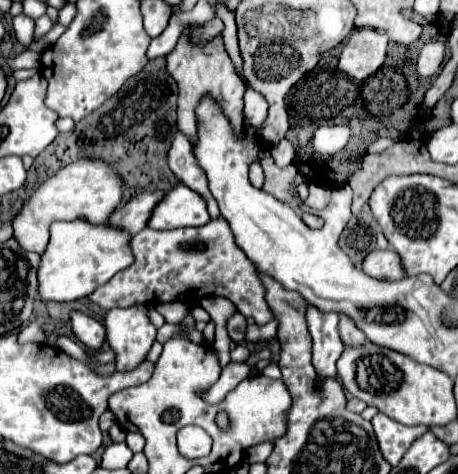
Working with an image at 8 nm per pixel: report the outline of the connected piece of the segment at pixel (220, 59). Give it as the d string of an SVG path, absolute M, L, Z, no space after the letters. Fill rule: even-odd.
M184 30L176 48L166 56L166 60L168 60L168 72L174 76L180 90L178 92L178 128L192 144L196 144L198 140L196 108L204 96L210 96L220 106L222 114L228 118L232 130L238 136L244 132L244 104L242 104L244 84L234 72L234 64L224 50L222 38L214 38L210 44L200 48L196 40L190 36L190 32Z

